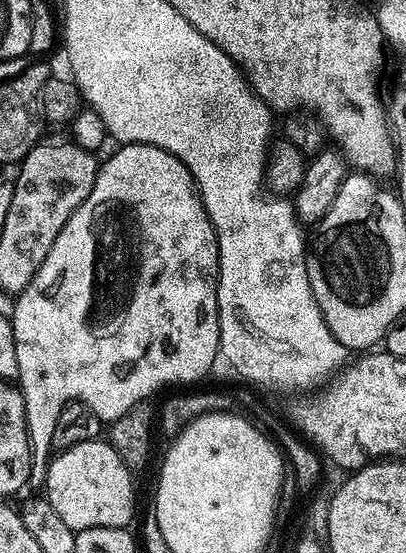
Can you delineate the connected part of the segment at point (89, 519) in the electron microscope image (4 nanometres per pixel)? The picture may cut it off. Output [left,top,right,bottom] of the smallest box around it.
[43,438,134,533]

